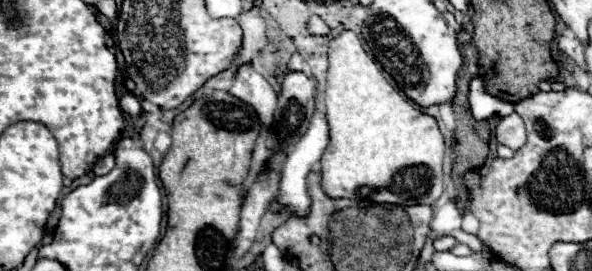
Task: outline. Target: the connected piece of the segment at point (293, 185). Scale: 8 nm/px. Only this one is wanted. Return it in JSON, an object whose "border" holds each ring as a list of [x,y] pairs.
{"border":[[[315,111],[307,133],[287,153],[281,189],[277,195],[277,201],[281,205],[289,205],[289,209],[295,211],[297,215],[305,215],[309,211],[311,199],[307,195],[305,177],[313,169],[313,163],[321,159],[327,143],[329,143],[327,121],[323,119],[321,111]]]}

